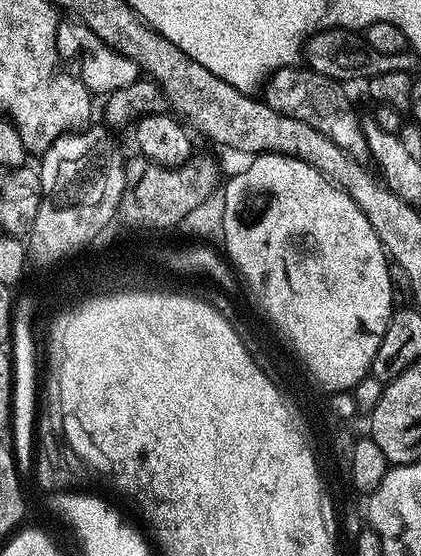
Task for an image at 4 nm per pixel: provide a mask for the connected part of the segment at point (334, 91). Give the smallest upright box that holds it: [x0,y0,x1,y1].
[262,65,369,160]

